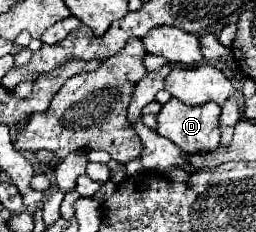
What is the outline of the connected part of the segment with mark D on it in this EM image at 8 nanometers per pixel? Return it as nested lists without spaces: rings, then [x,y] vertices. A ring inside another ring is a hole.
[[[171,98],[157,114],[159,120],[157,132],[169,138],[173,144],[177,144],[185,154],[209,152],[219,146],[219,114],[221,114],[221,106],[217,102],[209,102],[201,106],[185,106],[181,100]]]

